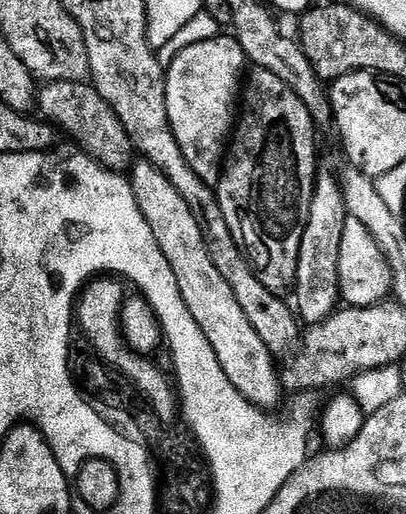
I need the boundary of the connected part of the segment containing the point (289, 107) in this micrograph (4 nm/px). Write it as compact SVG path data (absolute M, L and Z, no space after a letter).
M262 69L245 78L240 116L216 192L232 239L245 253L260 283L279 295L289 294L298 279L298 252L316 184L314 131L316 124L308 107L284 79Z

